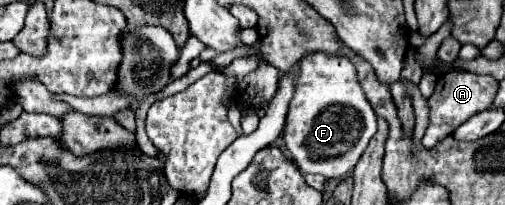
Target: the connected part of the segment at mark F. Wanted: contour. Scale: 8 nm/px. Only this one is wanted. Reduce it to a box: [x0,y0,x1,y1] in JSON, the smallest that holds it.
[284,54,376,178]

